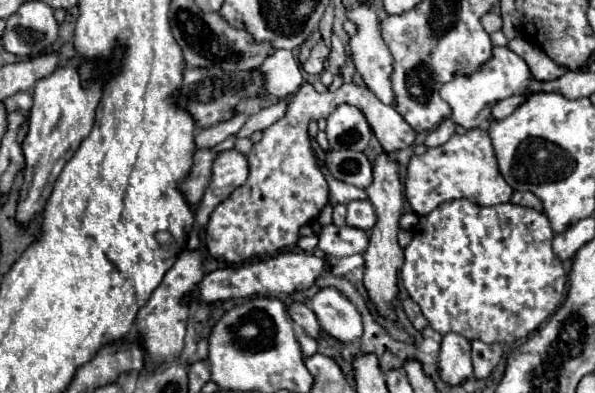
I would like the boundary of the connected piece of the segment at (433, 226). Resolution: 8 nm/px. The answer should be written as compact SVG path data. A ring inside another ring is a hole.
M457 199L441 203L419 219L421 229L413 231L413 239L405 249L401 283L437 333L457 333L469 341L479 339L489 345L515 343L527 339L563 303L567 275L561 259L551 249L555 233L545 213L515 203L481 207L469 199Z

